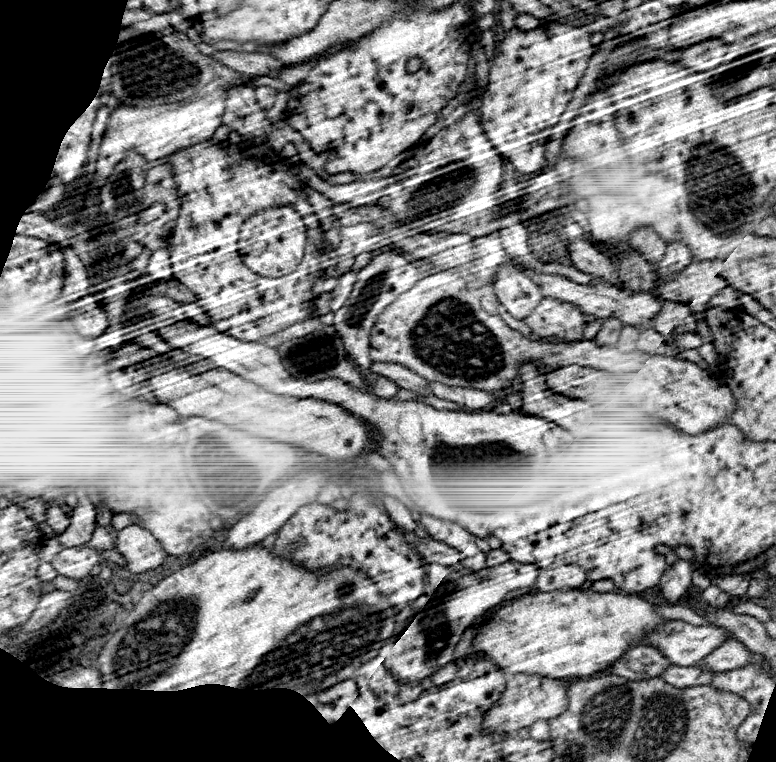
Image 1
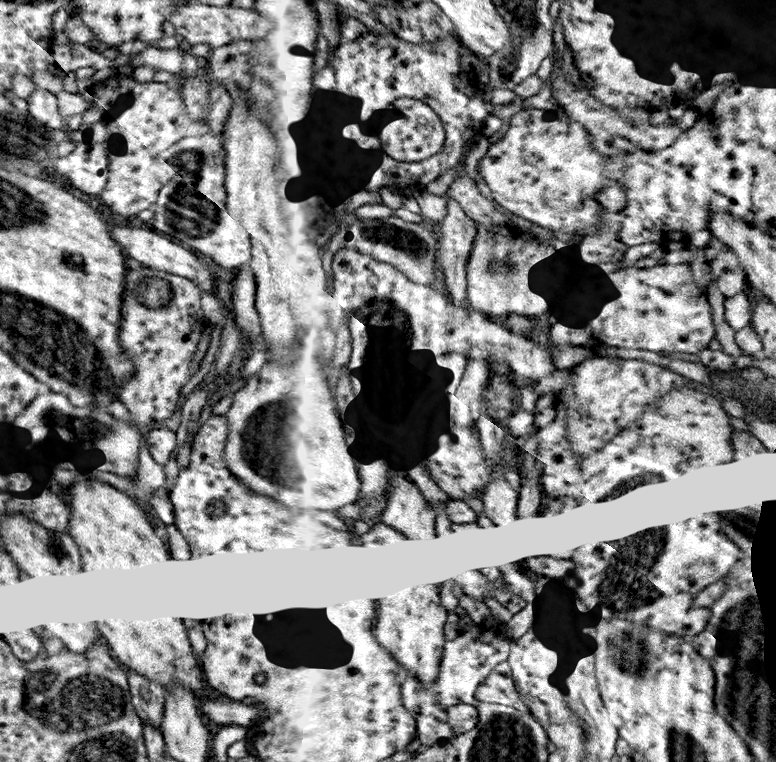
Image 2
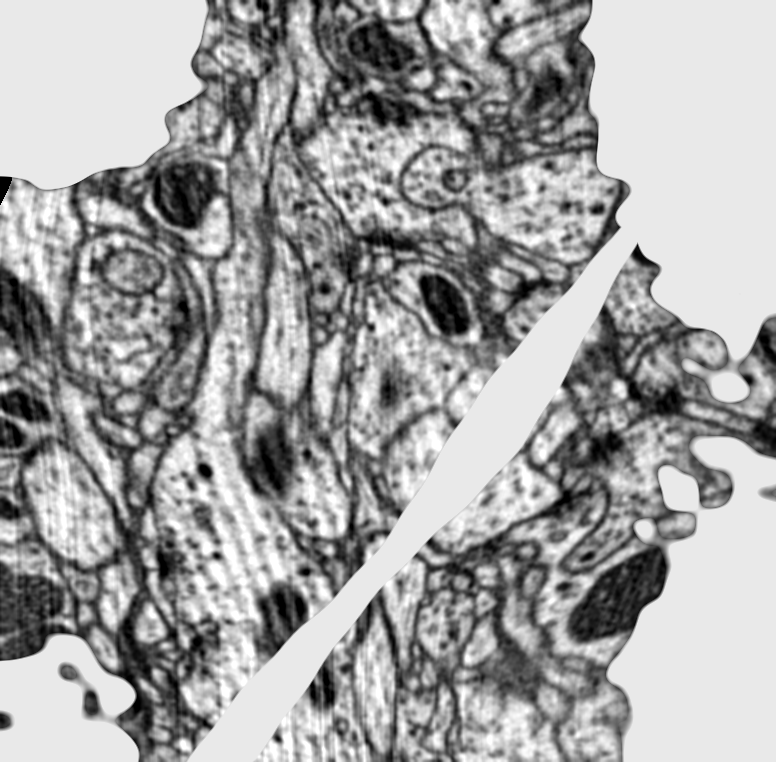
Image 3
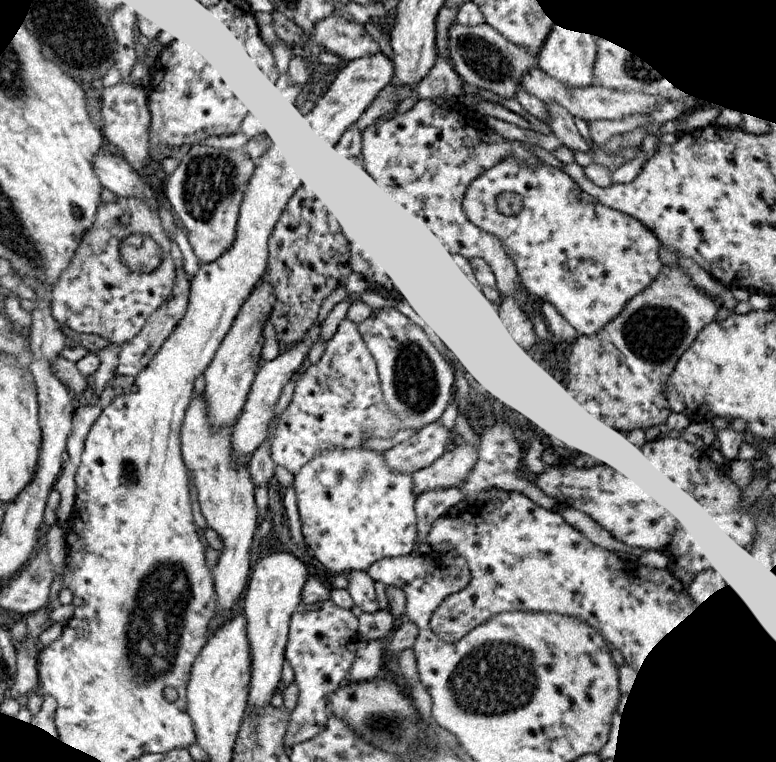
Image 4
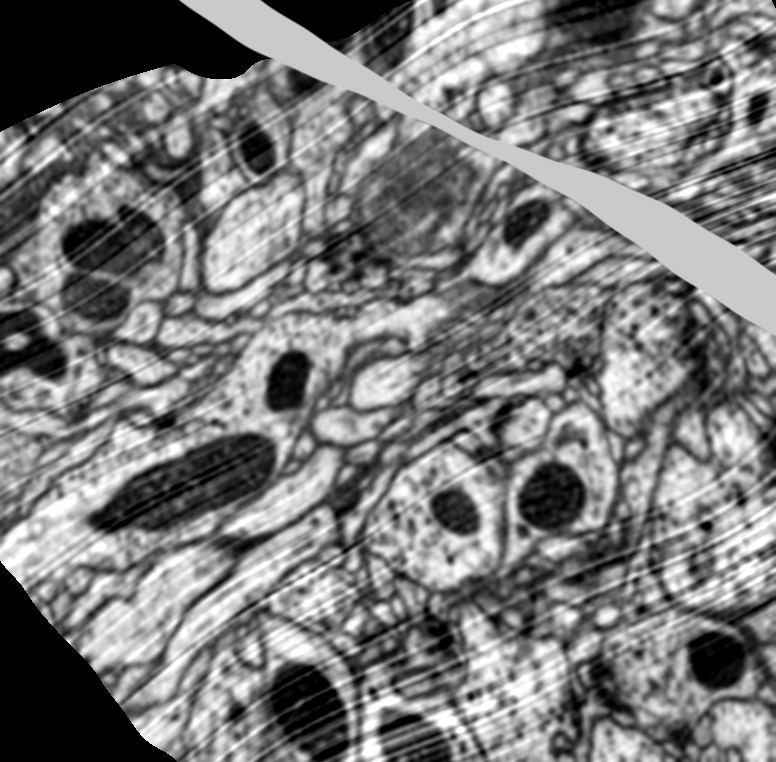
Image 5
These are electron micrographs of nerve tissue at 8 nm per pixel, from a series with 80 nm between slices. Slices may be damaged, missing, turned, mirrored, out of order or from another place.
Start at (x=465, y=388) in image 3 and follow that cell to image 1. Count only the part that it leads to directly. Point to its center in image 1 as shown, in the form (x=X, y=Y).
(x=519, y=296)

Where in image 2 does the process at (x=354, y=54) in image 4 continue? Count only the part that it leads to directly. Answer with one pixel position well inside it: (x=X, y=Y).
(x=219, y=26)

